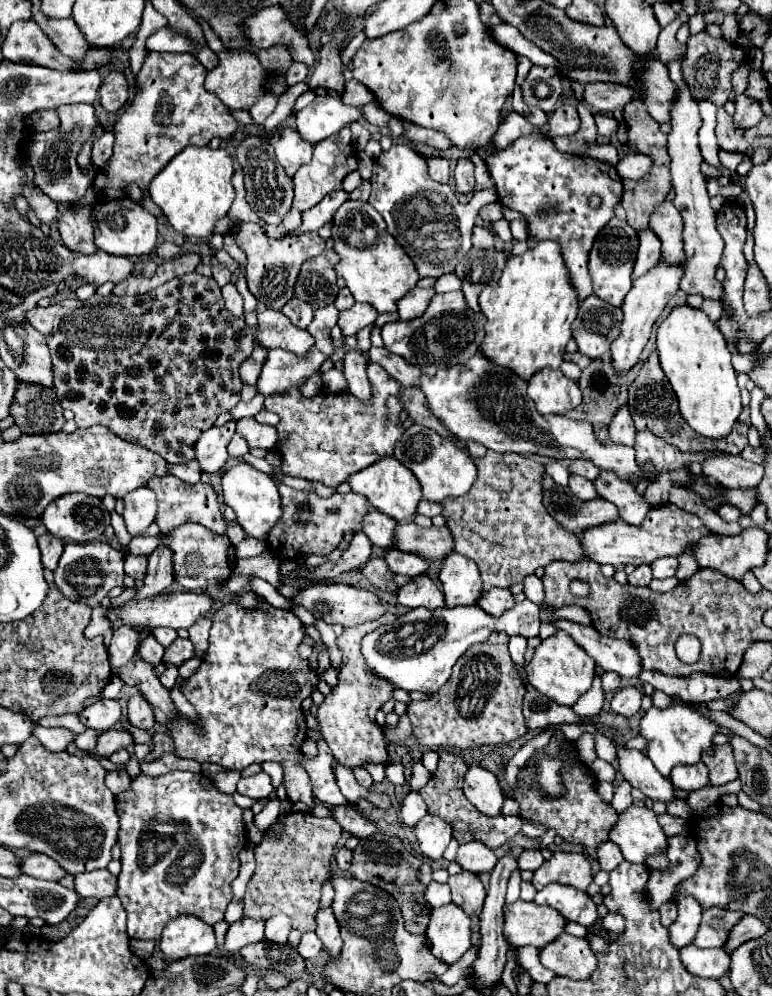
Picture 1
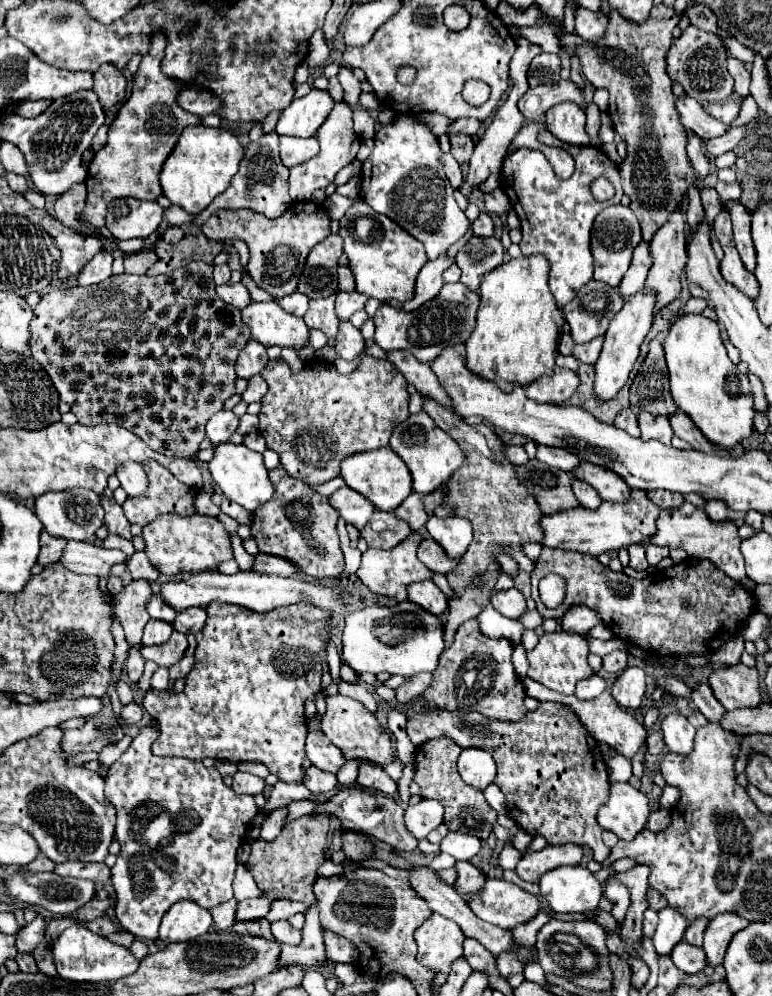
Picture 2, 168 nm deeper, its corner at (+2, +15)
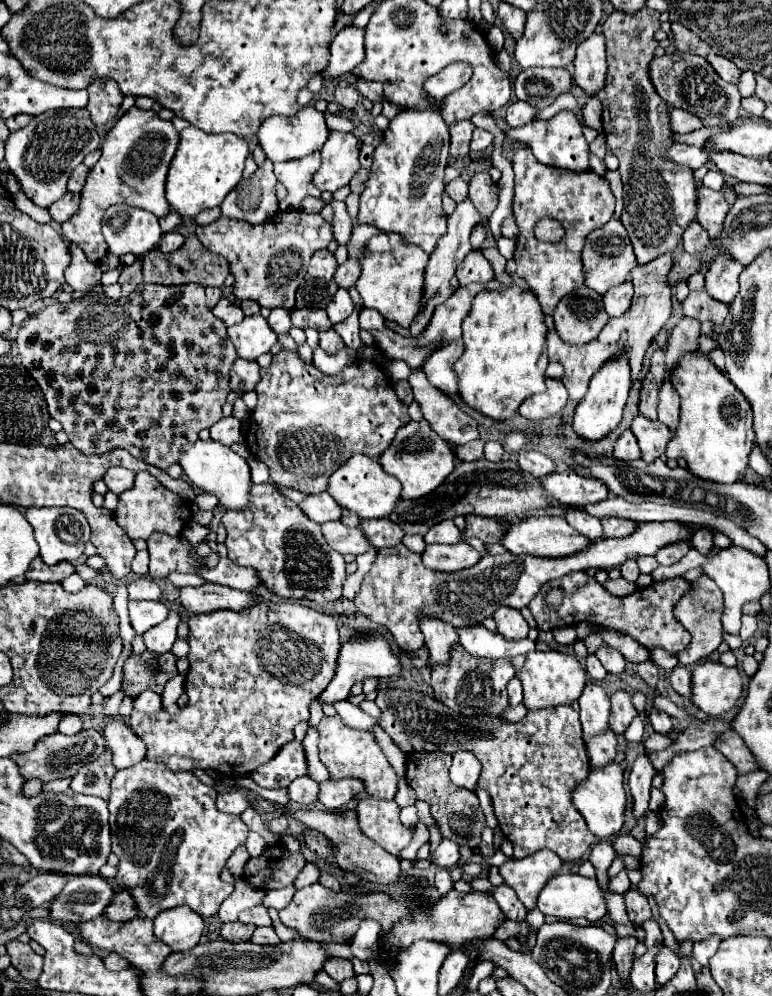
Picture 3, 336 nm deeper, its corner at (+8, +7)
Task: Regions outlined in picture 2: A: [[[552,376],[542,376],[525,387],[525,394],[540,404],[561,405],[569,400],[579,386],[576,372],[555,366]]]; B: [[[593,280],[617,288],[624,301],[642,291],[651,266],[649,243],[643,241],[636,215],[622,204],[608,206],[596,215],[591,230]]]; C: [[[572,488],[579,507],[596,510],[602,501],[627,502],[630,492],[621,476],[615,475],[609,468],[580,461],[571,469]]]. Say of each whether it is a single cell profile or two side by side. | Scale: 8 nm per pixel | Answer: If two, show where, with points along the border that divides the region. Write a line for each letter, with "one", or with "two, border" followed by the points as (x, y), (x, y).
A: one
B: two, border (642, 240), (633, 249), (629, 265), (617, 287)
C: two, border (573, 479), (585, 481), (603, 500)

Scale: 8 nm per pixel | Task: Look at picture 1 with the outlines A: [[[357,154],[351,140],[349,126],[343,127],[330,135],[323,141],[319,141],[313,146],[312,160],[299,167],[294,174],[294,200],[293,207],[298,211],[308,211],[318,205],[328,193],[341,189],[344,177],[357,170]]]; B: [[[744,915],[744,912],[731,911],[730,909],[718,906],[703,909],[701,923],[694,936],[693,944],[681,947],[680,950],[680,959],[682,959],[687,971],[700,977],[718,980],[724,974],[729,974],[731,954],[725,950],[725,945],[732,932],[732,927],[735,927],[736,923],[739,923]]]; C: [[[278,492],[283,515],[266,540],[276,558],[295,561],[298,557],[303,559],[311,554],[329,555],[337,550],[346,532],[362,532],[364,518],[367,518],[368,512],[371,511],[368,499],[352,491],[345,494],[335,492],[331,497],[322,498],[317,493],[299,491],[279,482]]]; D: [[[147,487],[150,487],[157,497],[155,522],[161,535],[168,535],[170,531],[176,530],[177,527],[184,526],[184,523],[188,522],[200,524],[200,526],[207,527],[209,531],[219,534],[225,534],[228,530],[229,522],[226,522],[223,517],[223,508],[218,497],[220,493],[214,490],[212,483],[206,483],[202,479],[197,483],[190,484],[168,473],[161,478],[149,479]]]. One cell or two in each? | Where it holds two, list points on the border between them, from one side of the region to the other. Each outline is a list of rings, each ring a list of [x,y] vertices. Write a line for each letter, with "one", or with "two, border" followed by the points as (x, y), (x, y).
A: one
B: two, border (692, 944), (700, 947), (724, 948)
C: one
D: one

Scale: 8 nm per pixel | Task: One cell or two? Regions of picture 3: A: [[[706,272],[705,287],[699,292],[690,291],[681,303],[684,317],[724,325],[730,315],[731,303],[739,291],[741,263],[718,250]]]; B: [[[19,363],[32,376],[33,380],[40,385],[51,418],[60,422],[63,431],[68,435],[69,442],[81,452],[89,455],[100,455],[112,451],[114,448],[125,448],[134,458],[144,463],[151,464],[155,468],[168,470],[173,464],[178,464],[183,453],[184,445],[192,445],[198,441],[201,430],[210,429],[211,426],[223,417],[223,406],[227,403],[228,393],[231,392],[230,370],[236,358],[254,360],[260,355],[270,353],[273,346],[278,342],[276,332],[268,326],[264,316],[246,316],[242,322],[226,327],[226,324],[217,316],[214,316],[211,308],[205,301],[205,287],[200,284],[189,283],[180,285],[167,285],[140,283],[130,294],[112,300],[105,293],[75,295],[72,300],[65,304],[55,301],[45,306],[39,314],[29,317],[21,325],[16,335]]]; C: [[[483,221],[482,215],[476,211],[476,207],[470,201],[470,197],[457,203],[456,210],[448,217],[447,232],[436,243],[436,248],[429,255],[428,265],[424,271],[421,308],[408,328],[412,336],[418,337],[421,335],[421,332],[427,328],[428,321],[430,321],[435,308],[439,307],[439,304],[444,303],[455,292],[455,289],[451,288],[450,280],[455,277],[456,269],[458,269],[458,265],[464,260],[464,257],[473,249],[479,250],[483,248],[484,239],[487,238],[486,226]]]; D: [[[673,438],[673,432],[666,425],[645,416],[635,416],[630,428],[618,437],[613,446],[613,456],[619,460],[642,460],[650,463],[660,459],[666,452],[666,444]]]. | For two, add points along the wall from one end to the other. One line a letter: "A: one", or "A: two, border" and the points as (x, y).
A: two, border (705, 286), (706, 291), (713, 298), (730, 304)
B: two, border (227, 327), (226, 333), (235, 348), (237, 356)
C: two, border (482, 222), (478, 223), (470, 232), (469, 244), (473, 248)
D: two, border (630, 427), (636, 442), (641, 456)

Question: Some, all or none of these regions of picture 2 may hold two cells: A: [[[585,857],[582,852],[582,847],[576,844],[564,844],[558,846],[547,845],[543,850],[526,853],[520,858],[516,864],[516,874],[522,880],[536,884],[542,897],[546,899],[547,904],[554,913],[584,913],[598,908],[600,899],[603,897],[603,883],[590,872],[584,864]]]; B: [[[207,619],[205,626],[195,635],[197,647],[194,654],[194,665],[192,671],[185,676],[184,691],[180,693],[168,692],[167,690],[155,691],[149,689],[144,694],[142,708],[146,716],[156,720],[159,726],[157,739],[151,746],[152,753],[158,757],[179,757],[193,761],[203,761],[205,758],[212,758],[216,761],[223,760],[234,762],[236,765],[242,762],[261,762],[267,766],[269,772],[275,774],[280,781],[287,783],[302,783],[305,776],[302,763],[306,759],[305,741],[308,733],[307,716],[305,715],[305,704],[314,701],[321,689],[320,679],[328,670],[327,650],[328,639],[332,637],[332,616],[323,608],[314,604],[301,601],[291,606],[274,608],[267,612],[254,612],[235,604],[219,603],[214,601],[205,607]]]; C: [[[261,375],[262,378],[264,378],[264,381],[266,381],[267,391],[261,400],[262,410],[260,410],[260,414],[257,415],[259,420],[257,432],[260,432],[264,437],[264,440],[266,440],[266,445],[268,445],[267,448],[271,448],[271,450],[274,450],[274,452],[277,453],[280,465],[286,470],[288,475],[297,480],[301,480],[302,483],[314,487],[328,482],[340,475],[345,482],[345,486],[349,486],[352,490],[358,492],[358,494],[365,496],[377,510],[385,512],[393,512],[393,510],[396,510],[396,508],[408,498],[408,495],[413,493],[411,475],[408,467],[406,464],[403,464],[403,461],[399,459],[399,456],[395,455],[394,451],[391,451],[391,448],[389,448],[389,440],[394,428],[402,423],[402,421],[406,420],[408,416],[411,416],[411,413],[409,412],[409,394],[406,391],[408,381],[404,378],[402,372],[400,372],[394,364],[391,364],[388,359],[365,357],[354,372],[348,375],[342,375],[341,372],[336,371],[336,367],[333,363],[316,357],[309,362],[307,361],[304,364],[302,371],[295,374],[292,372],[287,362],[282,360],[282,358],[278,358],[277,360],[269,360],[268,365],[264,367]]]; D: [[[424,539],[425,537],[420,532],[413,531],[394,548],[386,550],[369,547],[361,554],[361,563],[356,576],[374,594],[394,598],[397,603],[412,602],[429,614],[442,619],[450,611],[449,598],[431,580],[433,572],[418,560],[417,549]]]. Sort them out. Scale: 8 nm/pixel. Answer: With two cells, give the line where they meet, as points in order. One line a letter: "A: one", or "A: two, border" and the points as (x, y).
A: two, border (583, 863), (554, 867), (538, 880), (537, 885)
B: one
C: two, border (388, 446), (385, 445), (375, 449), (350, 453), (340, 463), (339, 474)
D: two, border (430, 579), (412, 583), (406, 589), (408, 600)

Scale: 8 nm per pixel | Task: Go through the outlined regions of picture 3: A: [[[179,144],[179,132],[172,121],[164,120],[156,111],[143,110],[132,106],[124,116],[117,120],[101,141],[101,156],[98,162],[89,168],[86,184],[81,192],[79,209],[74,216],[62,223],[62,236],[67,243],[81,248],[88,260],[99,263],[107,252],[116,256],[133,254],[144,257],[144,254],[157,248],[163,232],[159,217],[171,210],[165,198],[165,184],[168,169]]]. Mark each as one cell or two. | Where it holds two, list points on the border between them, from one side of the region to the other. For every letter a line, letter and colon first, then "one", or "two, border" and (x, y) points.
A: two, border (158, 217), (140, 207), (127, 204), (112, 205), (101, 217), (100, 227), (109, 251)

